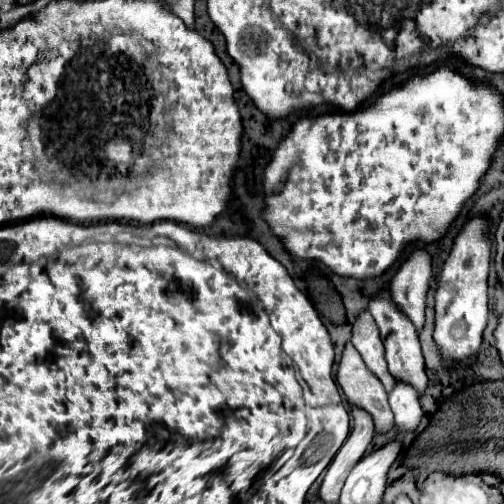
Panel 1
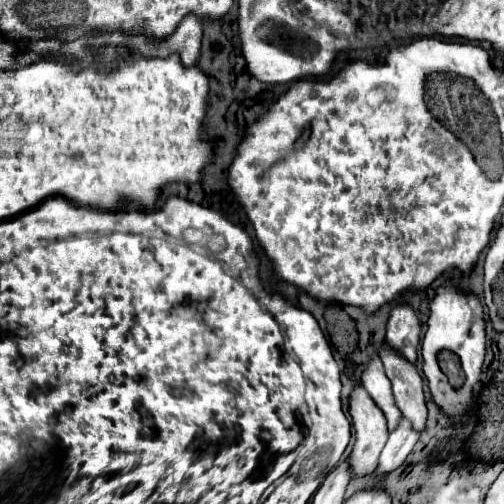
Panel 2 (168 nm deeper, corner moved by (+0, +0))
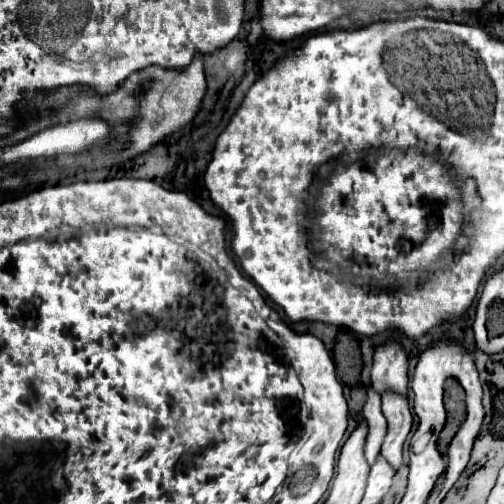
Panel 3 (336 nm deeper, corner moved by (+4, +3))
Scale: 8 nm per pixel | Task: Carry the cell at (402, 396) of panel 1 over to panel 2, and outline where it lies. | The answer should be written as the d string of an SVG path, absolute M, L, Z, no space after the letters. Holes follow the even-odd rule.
M400 420L400 426L390 434L390 438L388 438L388 442L380 454L376 478L384 478L390 472L394 472L396 468L400 468L404 464L406 456L412 452L418 438L420 438L420 434L416 434L412 430L412 426L408 426L408 422Z

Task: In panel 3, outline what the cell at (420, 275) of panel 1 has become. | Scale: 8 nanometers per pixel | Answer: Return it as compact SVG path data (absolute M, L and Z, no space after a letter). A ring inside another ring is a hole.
M386 341L374 353L372 385L378 393L390 389L406 395L408 389L408 353L398 341Z

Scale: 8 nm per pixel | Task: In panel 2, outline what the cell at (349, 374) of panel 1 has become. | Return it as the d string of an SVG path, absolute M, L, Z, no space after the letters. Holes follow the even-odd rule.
M358 386L350 396L350 414L354 420L356 442L348 456L352 476L368 476L378 466L378 456L388 440L388 428L384 426L384 414L376 410L368 392Z

